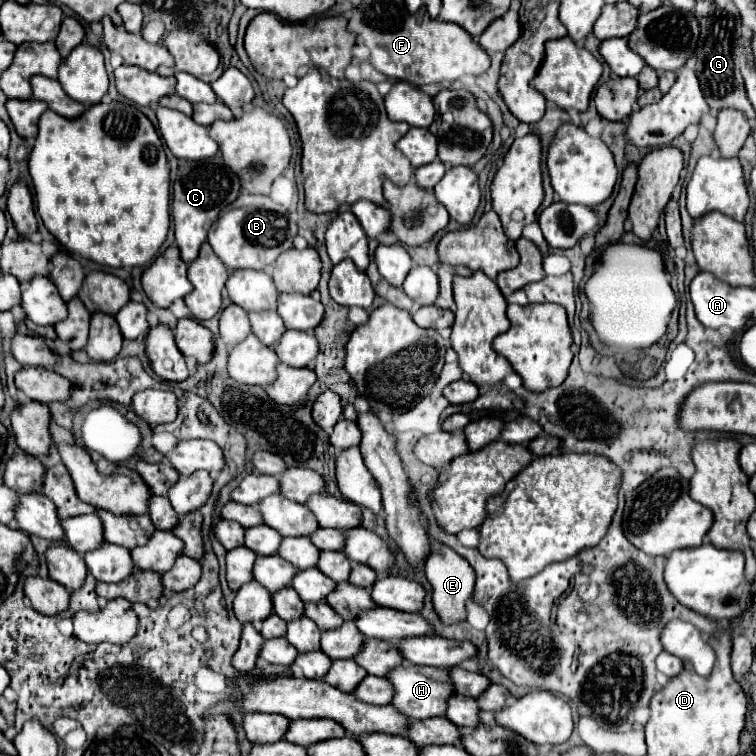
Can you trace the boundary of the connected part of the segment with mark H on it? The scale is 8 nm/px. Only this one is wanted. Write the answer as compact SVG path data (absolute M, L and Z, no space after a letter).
M408 664L406 666L396 666L386 674L388 682L394 686L394 698L392 698L392 706L408 716L410 720L422 720L428 716L444 716L444 700L448 700L448 696L454 694L452 684L448 684L448 674L442 668L430 668L430 666L414 666Z

